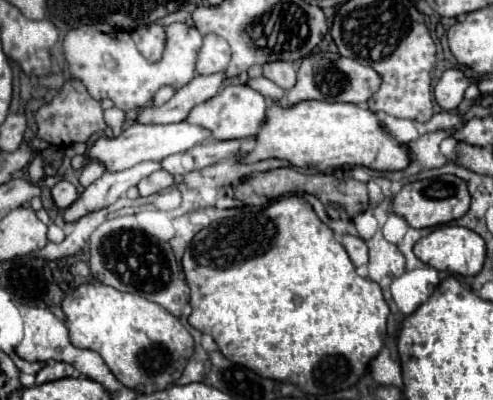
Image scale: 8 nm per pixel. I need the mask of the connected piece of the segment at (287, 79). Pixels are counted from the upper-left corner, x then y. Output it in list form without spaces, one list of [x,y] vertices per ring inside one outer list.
[[[273,61],[273,63],[265,63],[263,65],[263,75],[267,79],[271,79],[273,83],[277,83],[281,89],[291,89],[295,85],[295,69],[291,63],[287,61]]]

